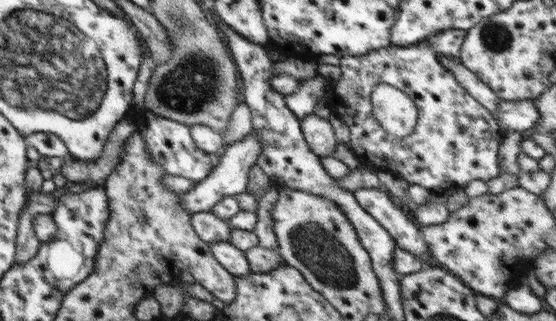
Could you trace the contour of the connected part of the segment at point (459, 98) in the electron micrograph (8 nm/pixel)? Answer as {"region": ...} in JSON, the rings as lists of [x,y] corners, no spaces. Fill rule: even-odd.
{"region":[[[446,29],[416,45],[408,45],[408,47],[390,45],[382,47],[380,51],[370,50],[364,55],[341,57],[339,66],[342,70],[342,77],[335,82],[334,103],[341,104],[336,105],[338,118],[350,128],[348,147],[354,152],[360,165],[366,166],[374,173],[392,172],[406,179],[410,184],[420,185],[433,192],[444,191],[448,187],[460,187],[460,185],[464,187],[472,180],[487,182],[498,177],[501,173],[498,157],[504,133],[491,112],[475,101],[456,81],[452,71],[448,71],[440,63],[442,57],[454,58],[462,63],[460,48],[462,48],[466,34],[467,30]],[[380,83],[398,87],[402,89],[402,92],[406,91],[414,99],[414,104],[418,105],[417,125],[410,136],[403,139],[394,138],[387,135],[376,122],[371,105],[371,94],[376,85]]]}

